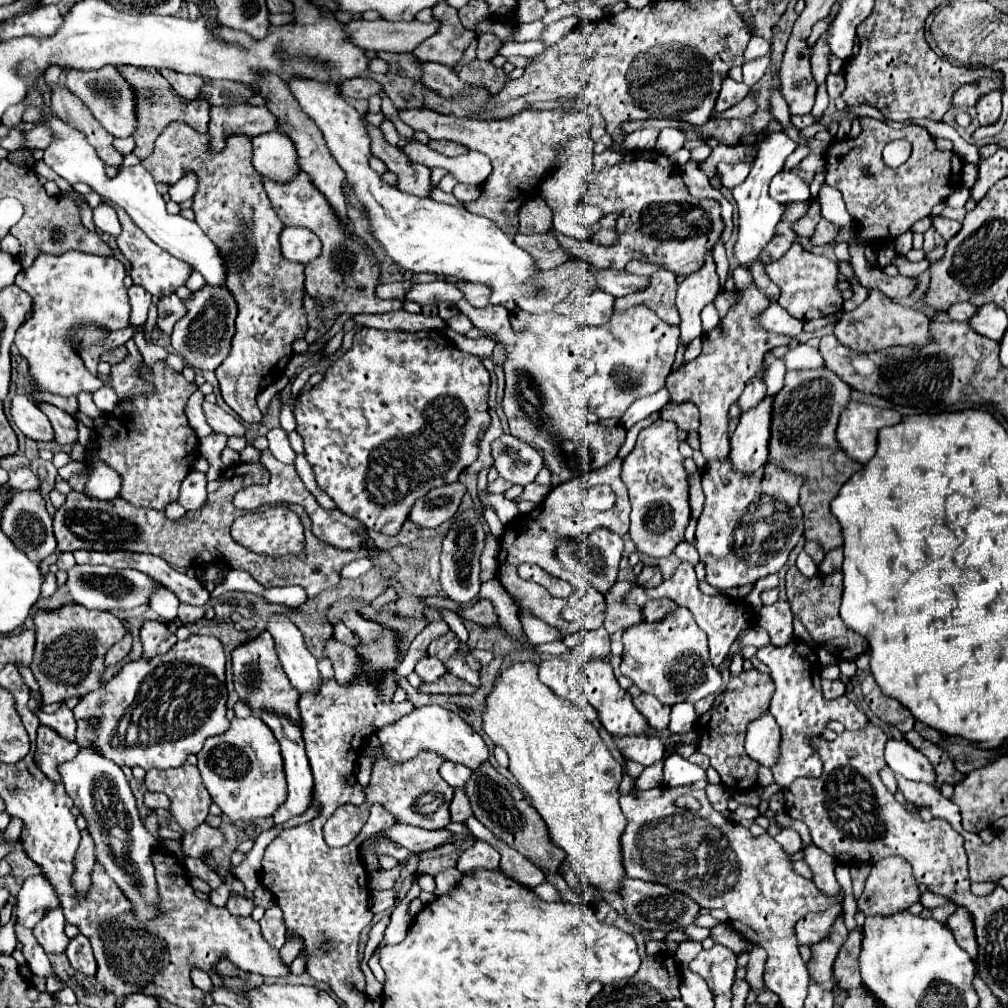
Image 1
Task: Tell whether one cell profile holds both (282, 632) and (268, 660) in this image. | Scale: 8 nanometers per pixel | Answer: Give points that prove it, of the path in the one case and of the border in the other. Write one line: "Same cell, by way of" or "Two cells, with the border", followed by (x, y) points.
Two cells, with the border (267, 631), (274, 638), (281, 666), (284, 668), (289, 682), (301, 694)

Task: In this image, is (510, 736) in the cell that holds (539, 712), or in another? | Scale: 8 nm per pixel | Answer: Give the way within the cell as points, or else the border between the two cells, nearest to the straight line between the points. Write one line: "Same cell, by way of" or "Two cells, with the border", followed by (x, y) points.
Same cell, by way of (530, 732)

